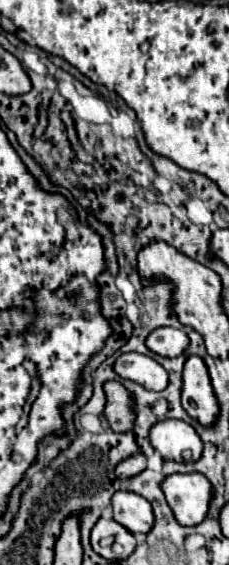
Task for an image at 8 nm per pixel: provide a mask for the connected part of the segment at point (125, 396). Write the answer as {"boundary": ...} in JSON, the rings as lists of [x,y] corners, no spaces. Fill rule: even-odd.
{"boundary":[[[107,381],[103,385],[105,391],[105,419],[109,421],[109,427],[117,433],[125,433],[133,425],[133,411],[131,411],[131,397],[127,389],[117,381]]]}

